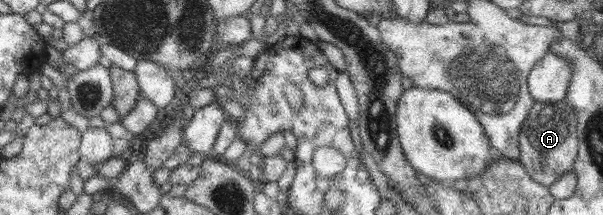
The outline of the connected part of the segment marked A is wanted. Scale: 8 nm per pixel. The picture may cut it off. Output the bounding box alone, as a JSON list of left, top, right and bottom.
[516,100,577,186]

